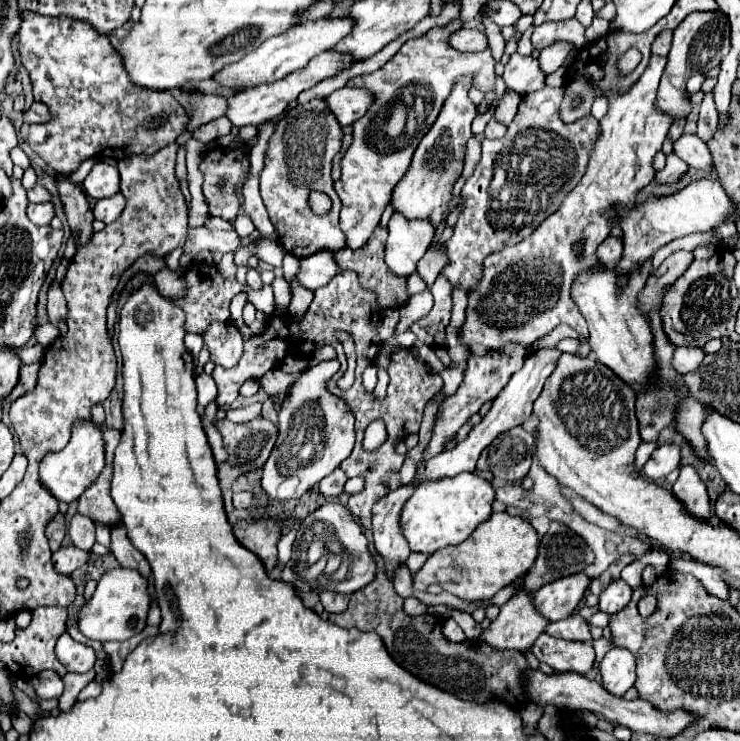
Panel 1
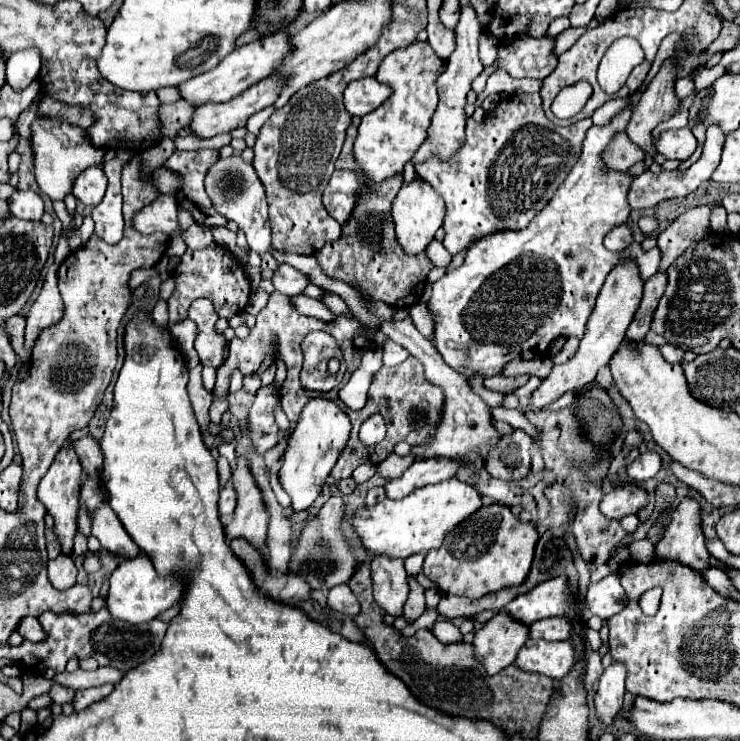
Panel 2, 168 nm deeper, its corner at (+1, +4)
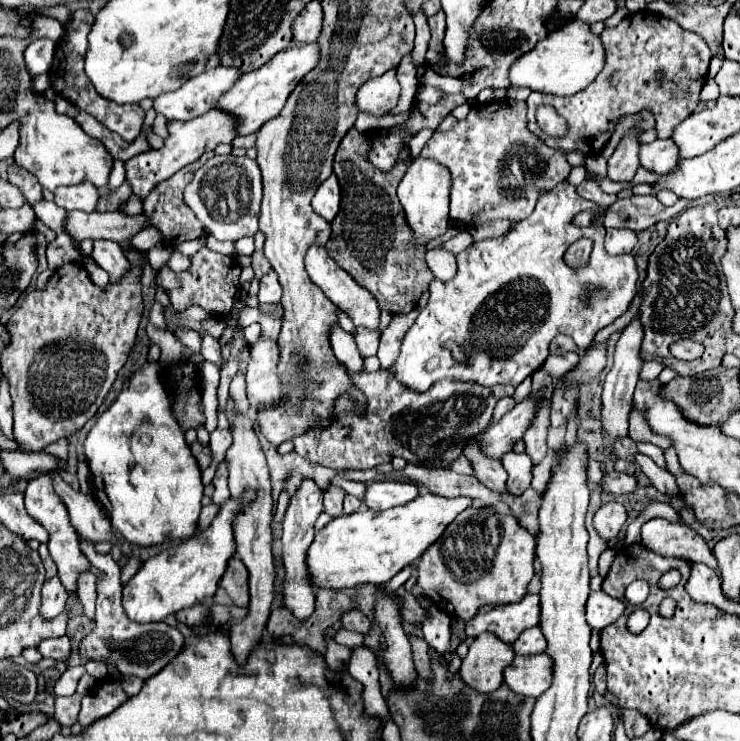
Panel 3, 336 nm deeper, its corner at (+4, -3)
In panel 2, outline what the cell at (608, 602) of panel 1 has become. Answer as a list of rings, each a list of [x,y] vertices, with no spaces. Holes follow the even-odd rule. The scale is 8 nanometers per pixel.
[[[608,575],[598,583],[590,583],[586,591],[586,607],[592,615],[598,615],[600,619],[610,619],[622,607],[626,607],[628,597],[626,591],[620,585],[618,575]]]

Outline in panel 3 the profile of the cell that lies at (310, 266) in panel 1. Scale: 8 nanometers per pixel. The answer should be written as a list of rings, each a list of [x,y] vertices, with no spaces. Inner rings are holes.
[[[271,270],[269,274],[265,274],[261,280],[259,280],[259,302],[281,302],[281,284],[279,284],[279,278],[277,274]]]

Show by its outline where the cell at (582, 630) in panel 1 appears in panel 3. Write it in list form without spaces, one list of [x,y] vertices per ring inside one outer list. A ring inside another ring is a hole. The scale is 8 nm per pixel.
[[[539,626],[523,630],[523,634],[513,642],[515,654],[541,654],[545,652],[545,648],[547,648],[547,642]]]

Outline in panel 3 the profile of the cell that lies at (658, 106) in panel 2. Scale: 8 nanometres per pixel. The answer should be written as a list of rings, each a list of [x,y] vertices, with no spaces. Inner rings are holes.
[[[631,128],[621,138],[619,146],[615,148],[613,156],[607,162],[607,168],[609,168],[607,176],[611,180],[619,180],[619,182],[633,180],[633,176],[637,172],[637,166],[639,166],[639,148],[641,148],[639,136],[641,136],[641,130]]]

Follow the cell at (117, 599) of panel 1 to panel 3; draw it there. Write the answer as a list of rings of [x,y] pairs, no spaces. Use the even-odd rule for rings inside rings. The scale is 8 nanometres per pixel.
[[[227,500],[211,526],[199,536],[175,544],[169,550],[163,550],[151,558],[147,558],[137,574],[123,584],[123,610],[129,620],[145,624],[145,622],[161,622],[167,616],[193,606],[195,602],[203,602],[215,594],[217,580],[223,576],[229,558],[235,554],[233,546],[233,516],[239,512],[241,504],[235,500]]]

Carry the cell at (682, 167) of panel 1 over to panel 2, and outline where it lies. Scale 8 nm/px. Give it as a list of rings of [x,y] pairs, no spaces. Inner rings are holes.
[[[710,127],[706,131],[706,143],[704,143],[704,151],[700,155],[700,159],[680,177],[676,175],[674,171],[662,171],[662,173],[652,173],[652,171],[644,171],[640,177],[636,177],[630,185],[630,191],[628,191],[628,203],[630,203],[630,209],[634,211],[644,211],[644,209],[650,209],[650,207],[656,207],[658,203],[662,201],[670,201],[670,199],[678,199],[678,197],[686,197],[688,193],[696,191],[698,185],[702,181],[708,181],[712,171],[718,167],[720,163],[720,153],[722,153],[722,143],[724,143],[724,133],[718,129],[718,127]]]

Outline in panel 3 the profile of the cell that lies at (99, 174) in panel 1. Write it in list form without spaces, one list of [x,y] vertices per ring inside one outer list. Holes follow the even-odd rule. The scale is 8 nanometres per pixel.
[[[81,182],[75,186],[61,186],[55,190],[55,202],[65,210],[83,210],[93,212],[99,200],[99,188],[91,182]]]

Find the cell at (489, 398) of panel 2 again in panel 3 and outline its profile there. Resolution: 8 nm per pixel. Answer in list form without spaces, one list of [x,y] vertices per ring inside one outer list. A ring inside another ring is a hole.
[[[501,398],[499,402],[497,402],[497,406],[495,406],[495,414],[493,414],[493,422],[495,420],[499,420],[499,418],[503,418],[503,414],[507,414],[511,408],[515,406],[515,402],[513,402],[513,398]]]

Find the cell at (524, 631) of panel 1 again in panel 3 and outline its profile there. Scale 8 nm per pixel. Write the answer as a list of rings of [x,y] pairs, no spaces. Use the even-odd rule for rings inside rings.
[[[491,632],[479,634],[461,664],[461,678],[471,688],[487,694],[503,684],[503,670],[513,662],[513,646]]]

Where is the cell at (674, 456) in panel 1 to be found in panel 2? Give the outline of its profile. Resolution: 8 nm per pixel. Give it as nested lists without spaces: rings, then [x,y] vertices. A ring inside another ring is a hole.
[[[642,453],[636,461],[632,461],[626,467],[626,473],[632,481],[648,481],[660,471],[660,467],[662,467],[662,461],[658,453]]]

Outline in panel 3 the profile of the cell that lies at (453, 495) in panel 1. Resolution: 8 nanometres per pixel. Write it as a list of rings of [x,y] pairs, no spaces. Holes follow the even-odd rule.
[[[421,494],[415,500],[375,512],[363,510],[333,518],[317,532],[313,546],[307,550],[311,582],[319,588],[351,588],[357,584],[385,584],[399,570],[413,564],[423,552],[439,540],[443,530],[471,506],[469,498],[443,498],[437,494]]]

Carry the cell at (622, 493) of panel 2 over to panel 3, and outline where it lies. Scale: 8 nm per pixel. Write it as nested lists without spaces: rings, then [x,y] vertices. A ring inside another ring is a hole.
[[[607,502],[607,504],[603,504],[603,506],[599,508],[599,512],[595,514],[593,526],[595,526],[595,530],[597,530],[603,538],[611,540],[611,538],[615,538],[615,536],[621,532],[621,528],[625,526],[625,522],[627,522],[625,506],[619,504],[619,502]]]

